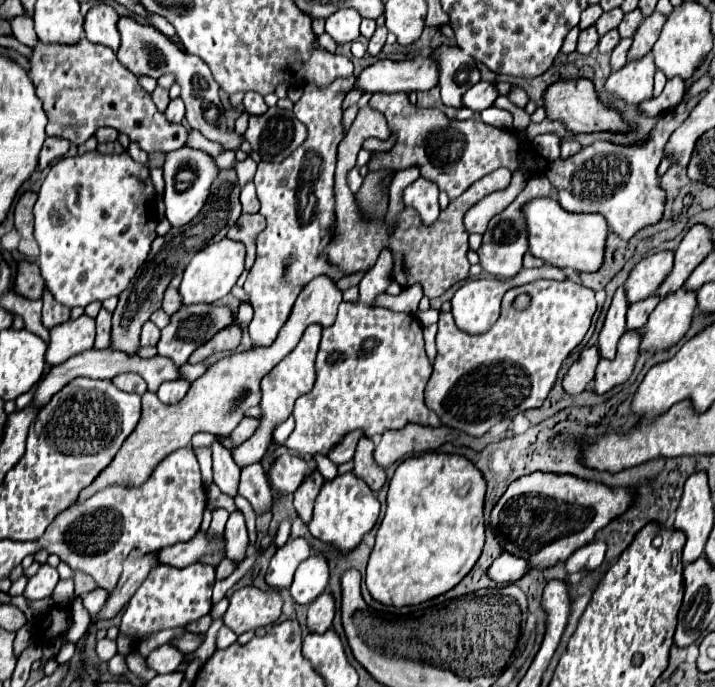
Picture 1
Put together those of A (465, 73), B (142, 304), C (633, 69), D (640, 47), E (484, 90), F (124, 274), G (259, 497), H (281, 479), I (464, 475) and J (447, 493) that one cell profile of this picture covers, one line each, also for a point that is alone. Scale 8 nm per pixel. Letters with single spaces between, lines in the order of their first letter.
A
B
C
D
E
F
G
H
I J

